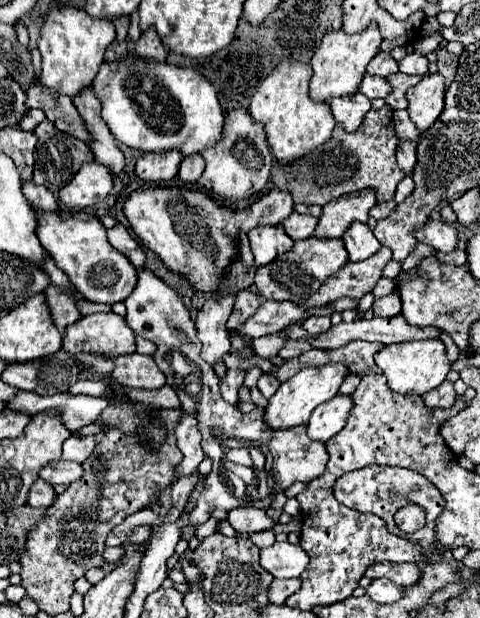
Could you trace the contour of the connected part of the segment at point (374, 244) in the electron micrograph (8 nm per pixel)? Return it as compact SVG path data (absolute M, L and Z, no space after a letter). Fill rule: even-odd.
M352 224L344 236L342 236L348 256L352 262L360 262L366 260L370 256L374 256L382 244L376 240L376 236L372 234L372 230L366 224Z

